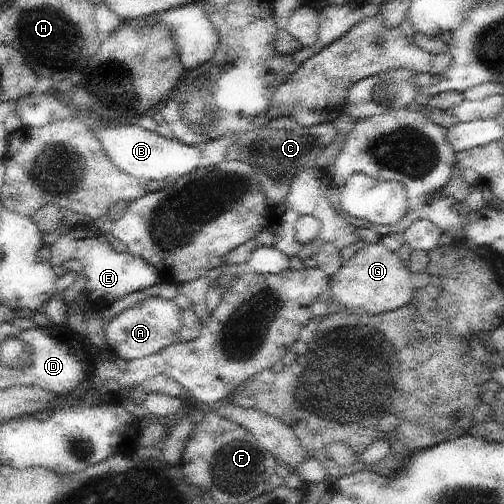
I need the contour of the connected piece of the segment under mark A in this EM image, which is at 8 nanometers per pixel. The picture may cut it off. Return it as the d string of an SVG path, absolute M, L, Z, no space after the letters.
M147 296L132 308L127 308L107 321L106 340L113 357L136 360L174 344L182 326L182 309L174 299Z

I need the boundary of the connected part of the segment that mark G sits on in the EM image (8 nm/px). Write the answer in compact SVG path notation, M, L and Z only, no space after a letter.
M381 241L363 244L361 249L342 268L334 278L330 278L333 300L337 300L342 308L363 308L366 313L376 315L408 306L414 298L416 288L412 283L412 274L408 264L402 261L396 252L388 249Z

